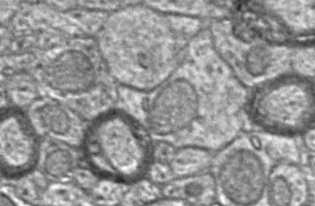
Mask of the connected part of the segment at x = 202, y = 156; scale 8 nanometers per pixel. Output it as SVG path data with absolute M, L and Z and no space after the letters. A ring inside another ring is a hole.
M185 147L178 149L169 165L175 178L199 175L209 172L214 154L203 148Z

